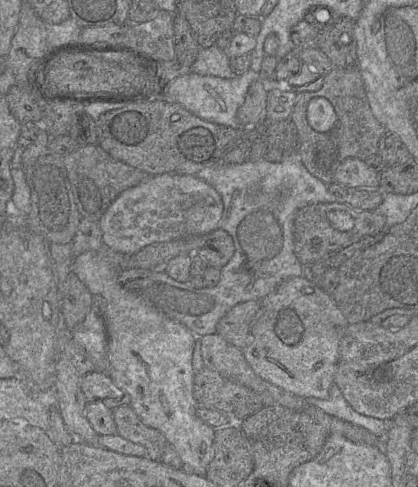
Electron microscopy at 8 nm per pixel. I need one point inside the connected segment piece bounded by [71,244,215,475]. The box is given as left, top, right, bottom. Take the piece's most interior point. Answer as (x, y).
(149, 355)

